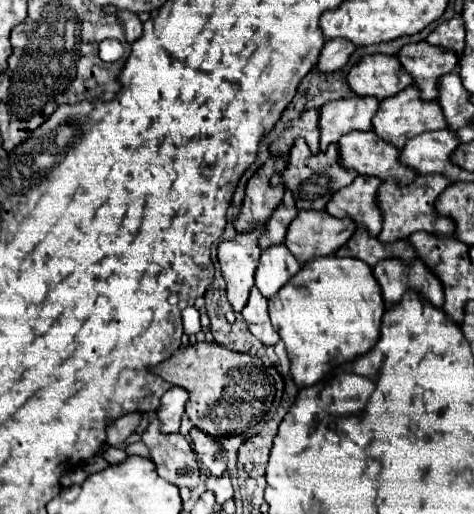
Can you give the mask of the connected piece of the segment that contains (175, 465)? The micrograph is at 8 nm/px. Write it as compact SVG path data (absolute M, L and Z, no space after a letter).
M153 420L141 434L143 442L151 450L151 460L157 466L157 474L177 488L197 488L199 464L191 448L191 442L183 434L161 432L161 422Z

